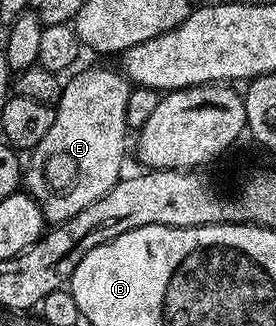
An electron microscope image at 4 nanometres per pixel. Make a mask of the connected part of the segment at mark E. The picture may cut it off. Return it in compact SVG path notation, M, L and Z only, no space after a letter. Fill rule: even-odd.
M88 68L85 72L78 73L72 81L68 80L63 85L56 108L54 126L50 126L46 138L42 138L42 142L31 149L32 161L29 164L27 161L26 164L26 191L38 202L49 225L55 226L74 218L78 210L86 210L90 202L102 198L121 179L124 147L127 146L130 135L126 118L127 100L134 88L123 72L112 68Z

